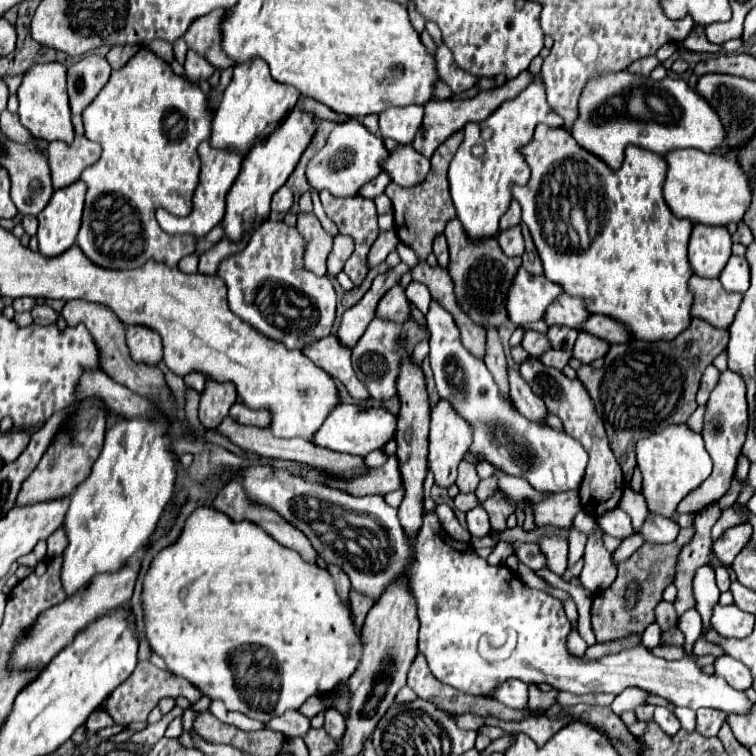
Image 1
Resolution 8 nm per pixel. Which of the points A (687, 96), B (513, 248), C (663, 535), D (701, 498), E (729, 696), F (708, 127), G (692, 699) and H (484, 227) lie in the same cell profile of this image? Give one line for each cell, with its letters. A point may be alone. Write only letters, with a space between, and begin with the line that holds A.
A F
B
C
D
E G
H

